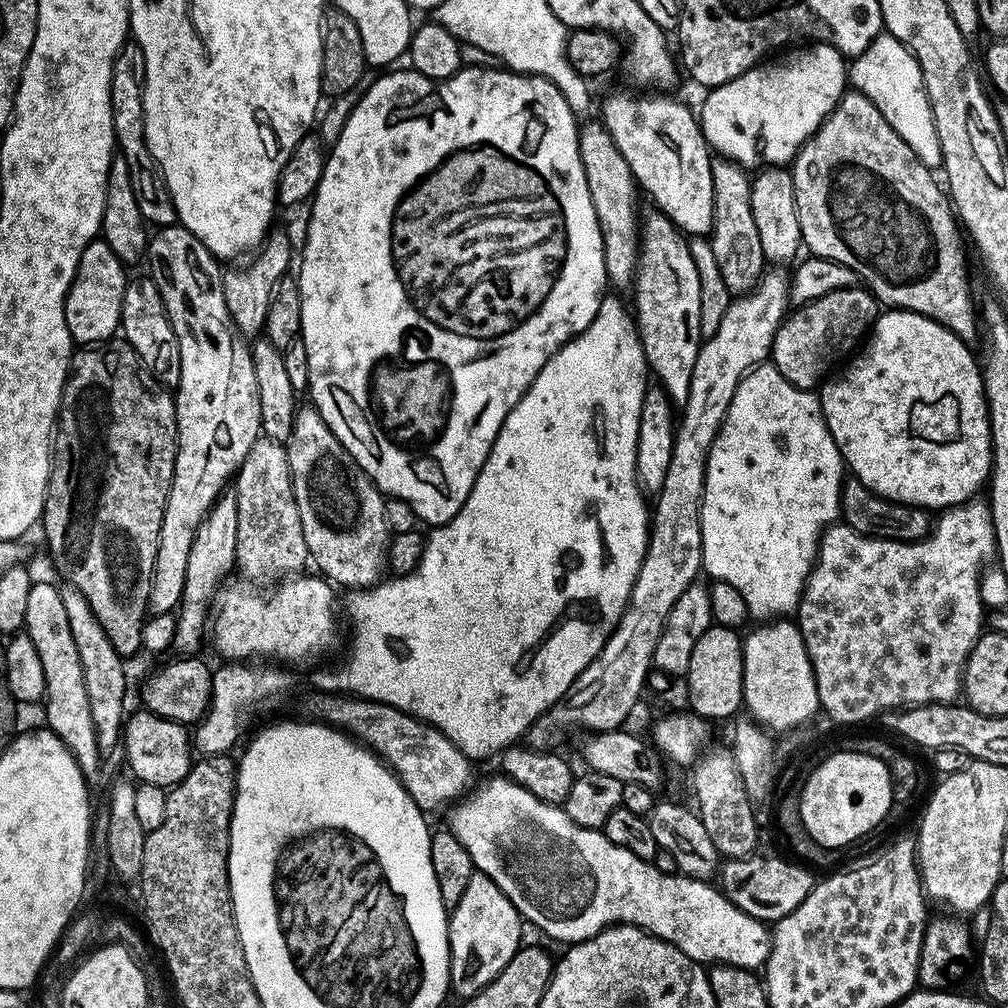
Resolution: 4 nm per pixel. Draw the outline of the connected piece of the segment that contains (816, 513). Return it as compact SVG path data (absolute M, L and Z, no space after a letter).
M770 362L756 365L748 375L740 381L738 390L734 390L734 398L728 407L724 425L712 443L706 466L704 479L704 497L700 503L700 525L702 526L702 568L712 575L713 581L730 582L738 594L742 594L746 602L749 617L756 622L775 622L788 618L800 607L800 599L804 593L804 583L812 573L812 565L816 562L816 551L820 548L820 539L824 529L837 523L840 516L840 490L846 479L846 465L840 456L838 446L826 426L826 418L822 414L819 395L815 391L799 388L782 378L782 374Z

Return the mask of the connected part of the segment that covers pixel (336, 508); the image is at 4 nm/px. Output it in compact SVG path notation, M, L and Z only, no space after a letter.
M301 407L297 411L286 447L294 502L298 502L298 514L302 517L302 534L306 537L311 563L316 563L321 568L319 571L333 585L345 584L348 590L371 588L372 585L380 583L388 563L390 529L384 509L386 497L374 481L357 466L351 454L344 451L342 442L338 442L338 438L330 430L330 426L326 426L315 407L307 407Z

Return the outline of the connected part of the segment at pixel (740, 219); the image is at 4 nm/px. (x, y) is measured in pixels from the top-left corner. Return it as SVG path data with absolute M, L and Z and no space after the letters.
M713 159L712 185L714 186L714 222L710 233L710 243L722 282L733 297L743 296L760 283L766 271L766 261L762 250L762 238L758 238L758 226L754 223L754 210L750 210L750 190L752 182L749 173L732 160Z

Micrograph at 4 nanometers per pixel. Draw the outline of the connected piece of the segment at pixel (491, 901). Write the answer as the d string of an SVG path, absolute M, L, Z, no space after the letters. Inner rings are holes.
M473 871L463 881L460 896L454 901L448 917L448 949L450 954L456 952L456 964L460 964L460 968L484 972L476 984L485 988L522 947L520 924L522 925L520 911L512 905L510 898L498 890L489 876ZM472 956L476 956L476 960L472 960Z

